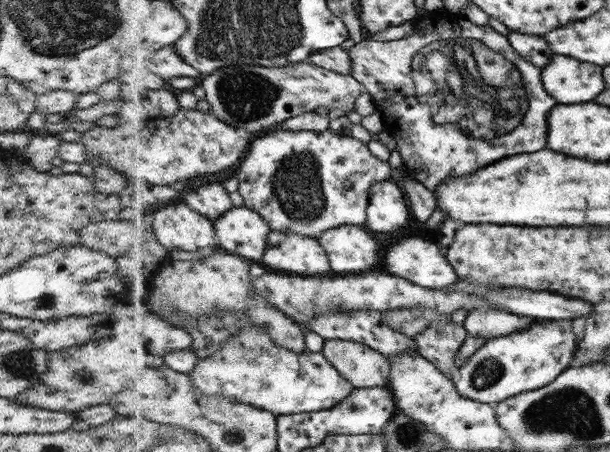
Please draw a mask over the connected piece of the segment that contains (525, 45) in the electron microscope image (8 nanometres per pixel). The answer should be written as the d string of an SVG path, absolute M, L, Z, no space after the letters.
M510 31L507 38L516 53L523 55L524 58L528 58L528 60L530 60L531 63L535 63L536 66L548 64L550 56L555 54L555 52L551 50L550 43L543 36Z

